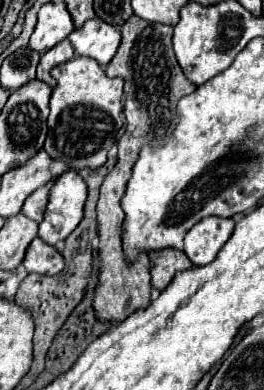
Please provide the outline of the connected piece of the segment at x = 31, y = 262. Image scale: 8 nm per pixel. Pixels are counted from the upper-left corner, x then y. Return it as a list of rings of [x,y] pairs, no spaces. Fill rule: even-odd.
[[[35,238],[25,254],[23,266],[27,272],[35,274],[59,274],[63,270],[63,256],[57,252],[55,246],[45,244],[41,238]]]

